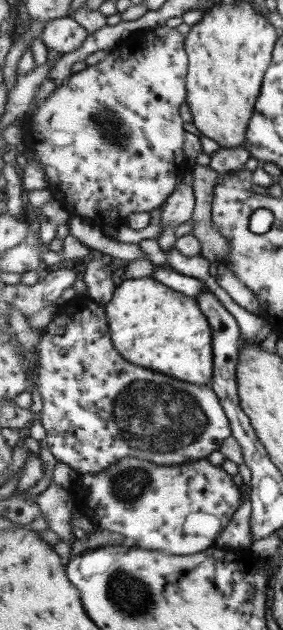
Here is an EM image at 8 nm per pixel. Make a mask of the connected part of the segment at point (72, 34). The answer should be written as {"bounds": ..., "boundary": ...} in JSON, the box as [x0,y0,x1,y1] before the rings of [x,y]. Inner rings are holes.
{"bounds":[40,16,89,54],"boundary":[[[71,16],[48,22],[42,30],[40,39],[46,47],[66,54],[78,50],[88,35],[89,30]]]}

